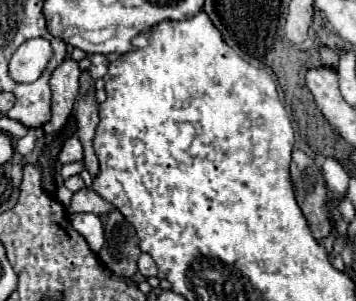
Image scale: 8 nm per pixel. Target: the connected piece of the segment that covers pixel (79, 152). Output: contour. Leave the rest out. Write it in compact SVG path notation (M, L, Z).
M69 138L59 154L59 162L61 164L67 164L67 162L77 162L77 160L83 160L83 146L79 142L79 138Z

